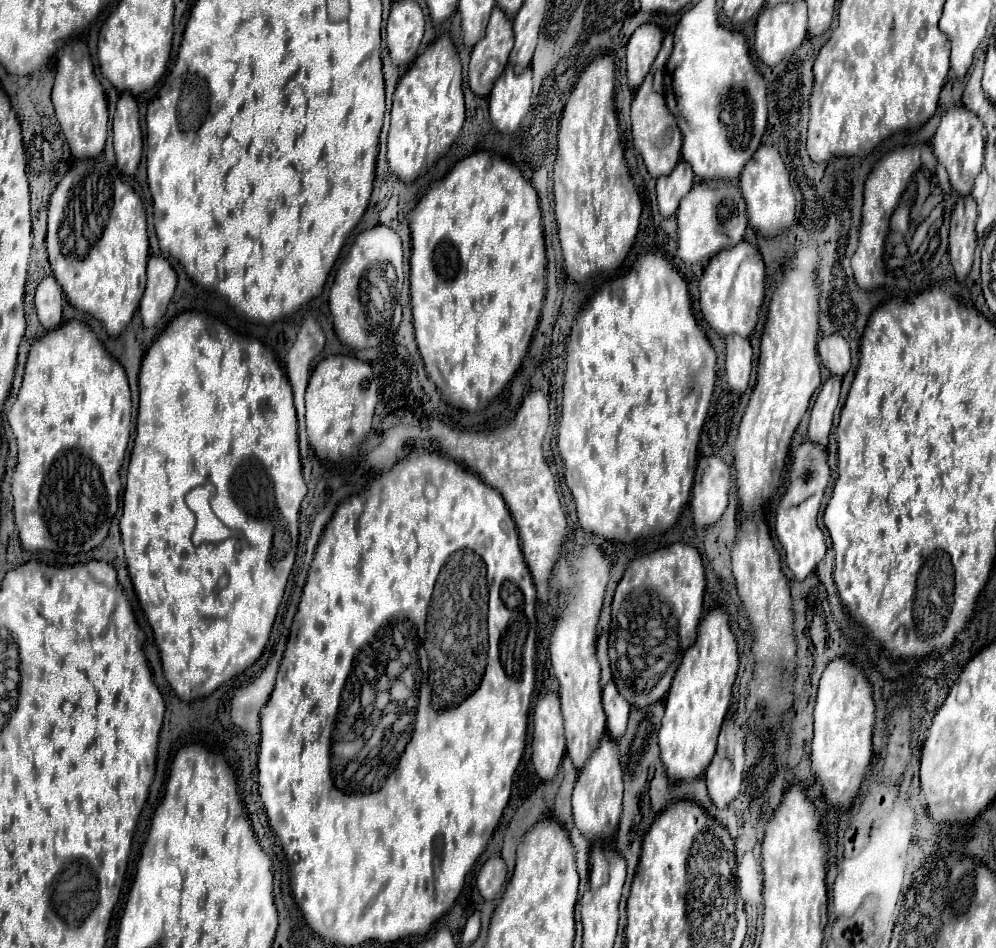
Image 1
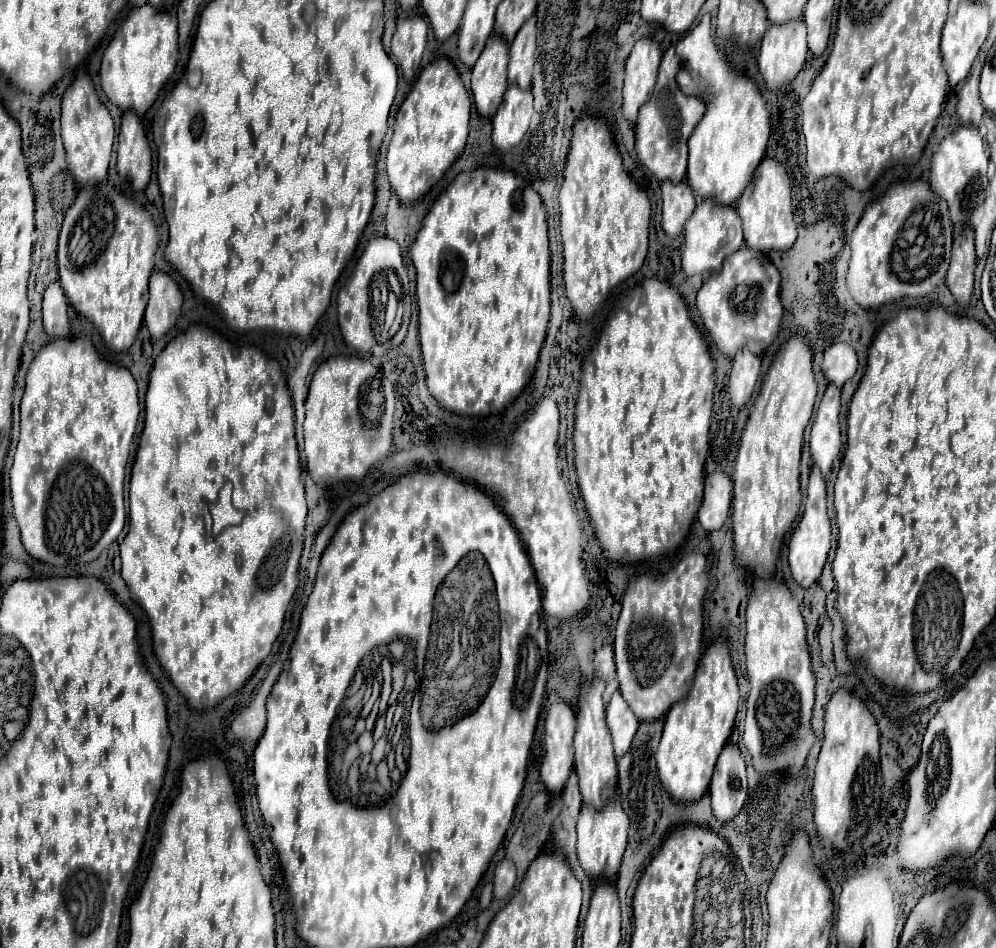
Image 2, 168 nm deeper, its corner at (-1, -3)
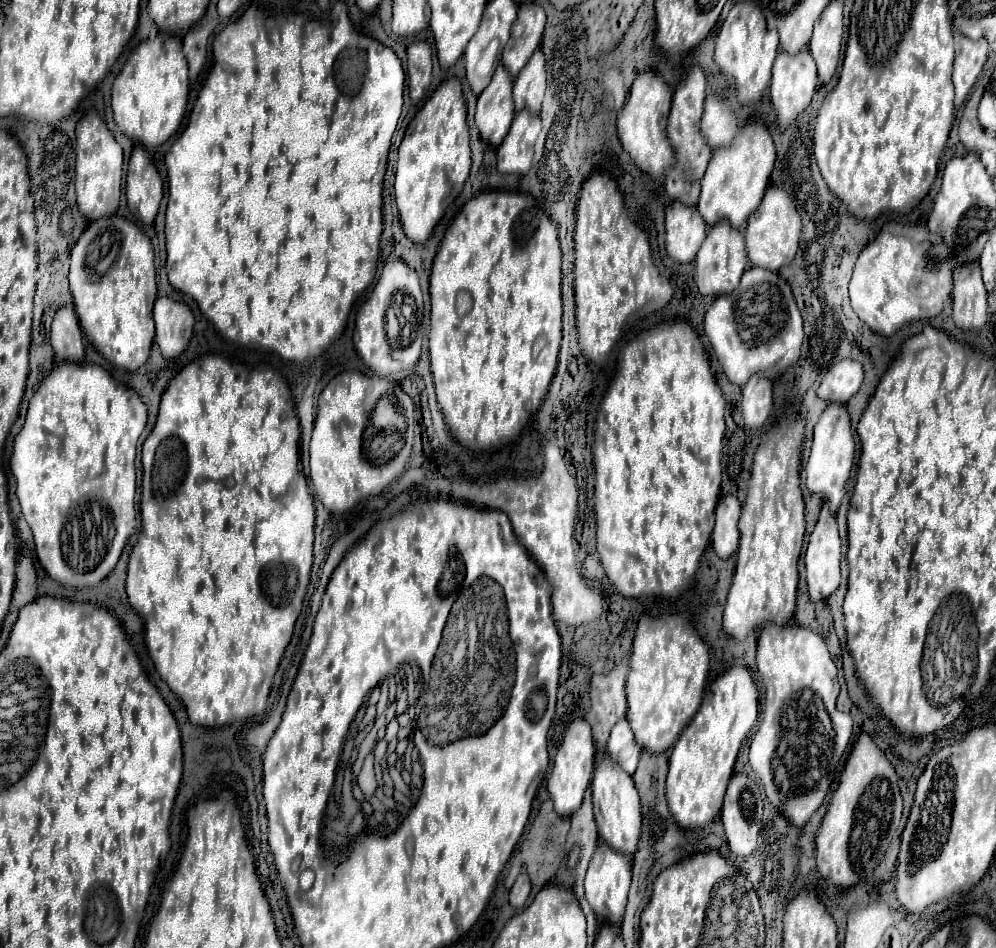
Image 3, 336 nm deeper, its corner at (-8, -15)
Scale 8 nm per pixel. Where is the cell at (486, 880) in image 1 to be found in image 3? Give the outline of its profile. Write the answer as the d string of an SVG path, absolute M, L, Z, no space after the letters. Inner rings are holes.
M520 873L516 883L510 889L510 905L512 907L522 907L530 897L530 889L532 889L532 883L530 883L528 873Z

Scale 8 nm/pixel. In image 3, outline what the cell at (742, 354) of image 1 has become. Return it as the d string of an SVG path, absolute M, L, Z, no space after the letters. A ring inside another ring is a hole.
M754 375L744 387L742 387L742 401L740 409L744 415L744 423L748 429L762 429L762 425L768 421L772 409L774 409L774 395L772 395L772 381Z

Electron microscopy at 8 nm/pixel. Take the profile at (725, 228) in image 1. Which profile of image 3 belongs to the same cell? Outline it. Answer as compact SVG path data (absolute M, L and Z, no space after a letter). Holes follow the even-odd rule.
M720 223L720 227L710 227L706 241L700 247L696 261L694 261L694 269L696 269L694 279L696 279L698 291L702 295L712 295L712 297L732 293L740 283L746 263L748 263L748 257L746 257L742 231L732 231L732 227L728 227L726 223Z

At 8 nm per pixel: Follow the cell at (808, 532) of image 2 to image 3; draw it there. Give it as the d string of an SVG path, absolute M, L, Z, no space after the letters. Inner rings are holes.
M824 503L806 547L806 583L812 601L830 597L840 585L840 537L836 517Z

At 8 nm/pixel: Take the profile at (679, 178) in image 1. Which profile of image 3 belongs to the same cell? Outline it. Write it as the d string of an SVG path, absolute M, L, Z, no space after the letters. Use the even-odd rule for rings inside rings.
M674 201L666 207L666 251L676 263L692 263L698 249L706 237L706 223L700 219L696 207L684 207L680 201Z

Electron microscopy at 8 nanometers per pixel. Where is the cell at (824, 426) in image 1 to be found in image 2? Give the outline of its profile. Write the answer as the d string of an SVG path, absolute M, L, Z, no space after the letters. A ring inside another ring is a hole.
M829 383L811 427L813 465L817 465L825 477L831 473L831 465L841 451L839 405L841 405L841 389Z

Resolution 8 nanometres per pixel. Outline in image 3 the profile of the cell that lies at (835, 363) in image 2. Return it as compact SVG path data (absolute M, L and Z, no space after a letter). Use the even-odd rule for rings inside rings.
M844 359L826 373L818 387L818 397L828 403L830 401L848 403L848 399L860 389L862 379L864 379L862 365L858 361Z

